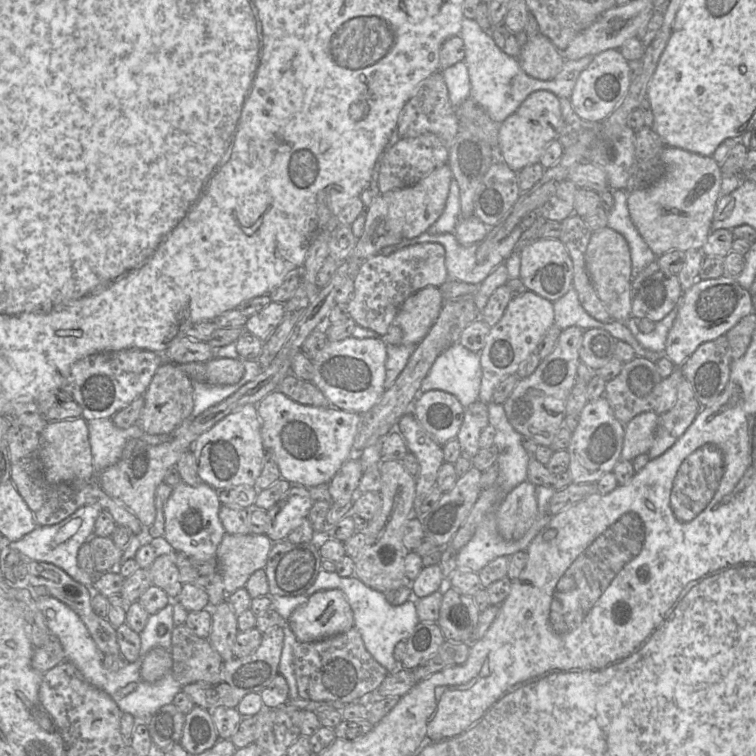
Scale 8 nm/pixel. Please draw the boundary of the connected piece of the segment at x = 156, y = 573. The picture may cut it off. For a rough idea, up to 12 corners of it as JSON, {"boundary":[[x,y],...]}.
{"boundary":[[177,553],[156,557],[150,567],[152,585],[176,600],[183,584]]}

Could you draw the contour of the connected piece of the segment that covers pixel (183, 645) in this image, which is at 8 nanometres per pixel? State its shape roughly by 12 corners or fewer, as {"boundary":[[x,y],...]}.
{"boundary":[[174,627],[173,675],[182,686],[217,680],[222,658],[208,639]]}

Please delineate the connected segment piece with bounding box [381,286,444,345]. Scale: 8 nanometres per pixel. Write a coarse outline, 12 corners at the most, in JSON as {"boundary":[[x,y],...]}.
{"boundary":[[428,286],[402,304],[386,344],[417,345],[428,334],[444,302]]}

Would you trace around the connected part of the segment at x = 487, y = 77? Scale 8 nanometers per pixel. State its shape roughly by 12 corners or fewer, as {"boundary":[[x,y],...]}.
{"boundary":[[475,19],[459,36],[472,98],[501,124],[537,90],[570,99],[594,55],[528,76]]}

